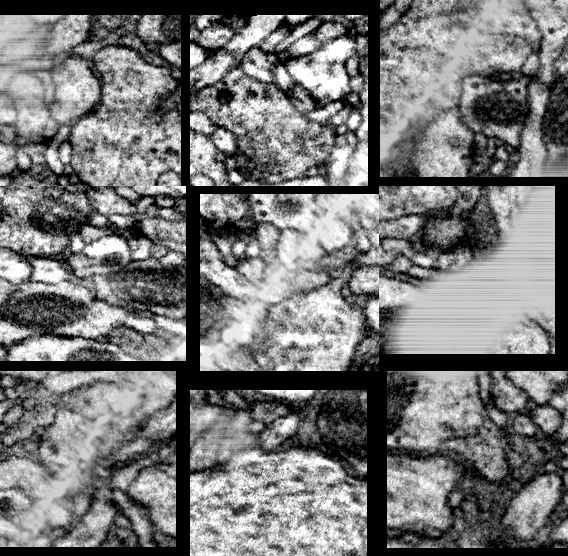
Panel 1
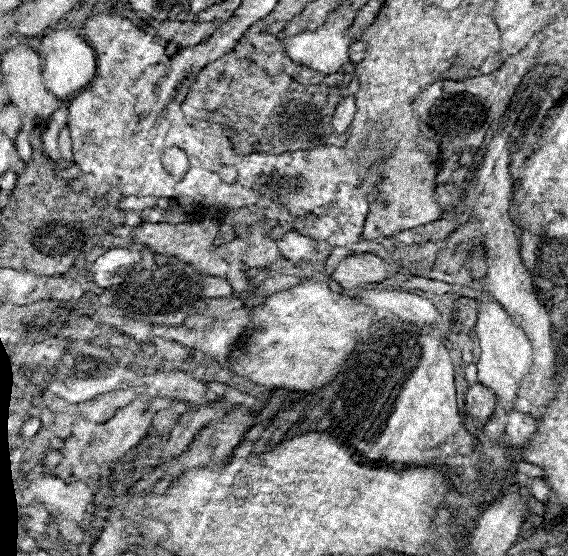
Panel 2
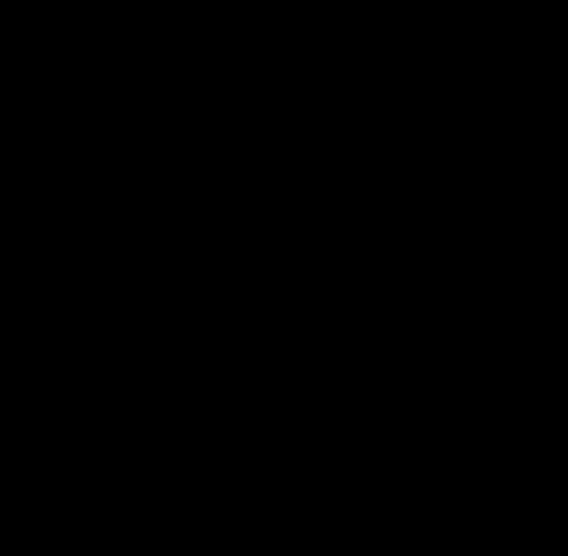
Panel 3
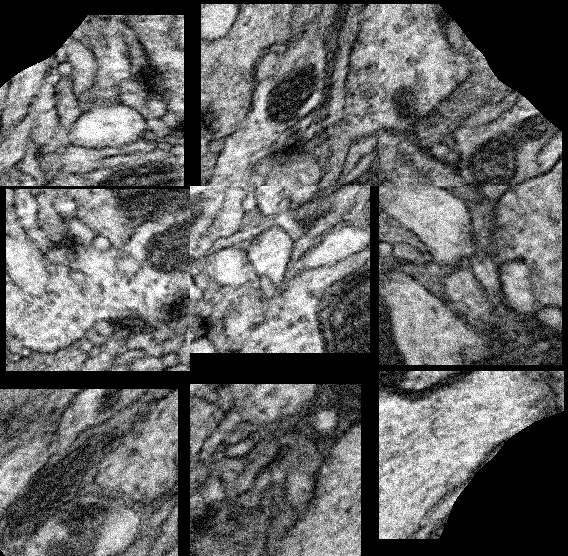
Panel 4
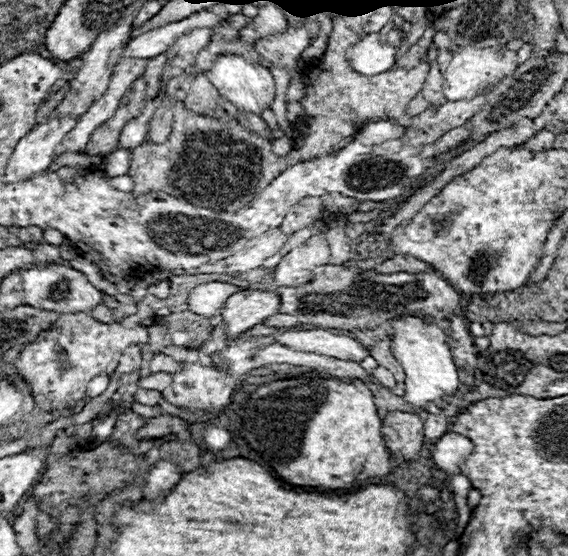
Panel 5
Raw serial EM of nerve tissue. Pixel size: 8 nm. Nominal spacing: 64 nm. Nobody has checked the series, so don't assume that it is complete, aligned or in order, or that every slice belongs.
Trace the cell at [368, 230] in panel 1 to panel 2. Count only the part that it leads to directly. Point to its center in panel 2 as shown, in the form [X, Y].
[354, 208]

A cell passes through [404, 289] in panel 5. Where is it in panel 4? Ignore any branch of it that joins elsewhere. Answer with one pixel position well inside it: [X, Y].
[319, 197]

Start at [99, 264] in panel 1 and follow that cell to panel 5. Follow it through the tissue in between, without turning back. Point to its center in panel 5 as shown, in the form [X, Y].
[63, 290]

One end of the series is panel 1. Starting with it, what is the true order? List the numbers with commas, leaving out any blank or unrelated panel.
1, 2, 4, 5

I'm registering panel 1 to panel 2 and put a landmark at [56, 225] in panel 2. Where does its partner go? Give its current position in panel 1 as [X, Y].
[54, 201]

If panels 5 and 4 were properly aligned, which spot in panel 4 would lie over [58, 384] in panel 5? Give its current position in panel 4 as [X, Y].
[145, 484]

